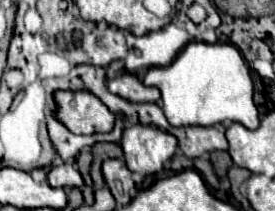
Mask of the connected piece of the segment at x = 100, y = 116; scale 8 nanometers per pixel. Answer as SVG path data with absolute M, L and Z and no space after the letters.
M55 91L53 99L57 103L55 119L71 133L109 133L115 125L115 113L91 91L71 91L71 99L67 99L67 93Z

